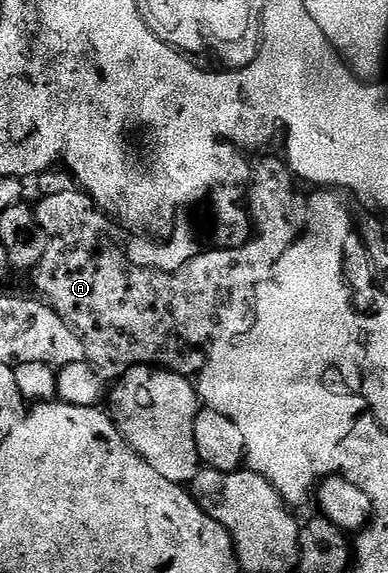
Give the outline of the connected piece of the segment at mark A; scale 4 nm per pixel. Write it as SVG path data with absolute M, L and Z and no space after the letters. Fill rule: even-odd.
M78 190L55 192L52 196L45 197L40 204L34 205L35 216L47 236L45 254L41 258L41 262L36 264L33 269L35 288L40 292L36 293L41 297L43 303L48 304L63 319L64 325L68 329L75 328L76 334L83 339L83 348L87 351L86 359L90 361L92 367L104 381L114 382L131 368L144 366L167 368L170 372L176 372L188 378L194 377L203 368L203 363L206 361L203 359L203 352L207 352L207 344L211 344L211 340L219 340L219 336L235 336L235 332L243 332L243 328L247 328L247 300L251 300L251 284L255 284L255 280L259 280L259 276L263 276L263 272L267 272L267 268L271 268L271 260L275 260L275 256L279 256L279 252L267 252L267 240L263 240L263 228L259 228L259 240L255 240L255 244L247 244L247 248L239 248L239 252L215 252L215 256L206 256L202 260L195 261L195 264L184 269L183 272L179 272L176 276L150 275L148 272L127 270L123 256L120 256L118 249L115 249L115 240L111 240L111 224L106 224L102 216L96 215L90 206L88 195ZM194 289L199 289L199 296L191 296Z

